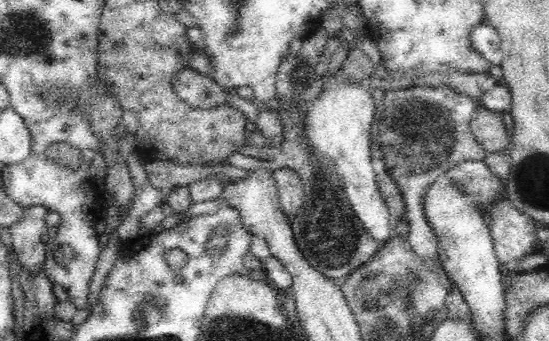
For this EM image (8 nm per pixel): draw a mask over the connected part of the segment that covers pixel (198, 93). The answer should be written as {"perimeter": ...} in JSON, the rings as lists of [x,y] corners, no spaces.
{"perimeter":[[[186,67],[171,80],[177,96],[192,108],[215,108],[227,103],[227,93],[212,78]]]}

